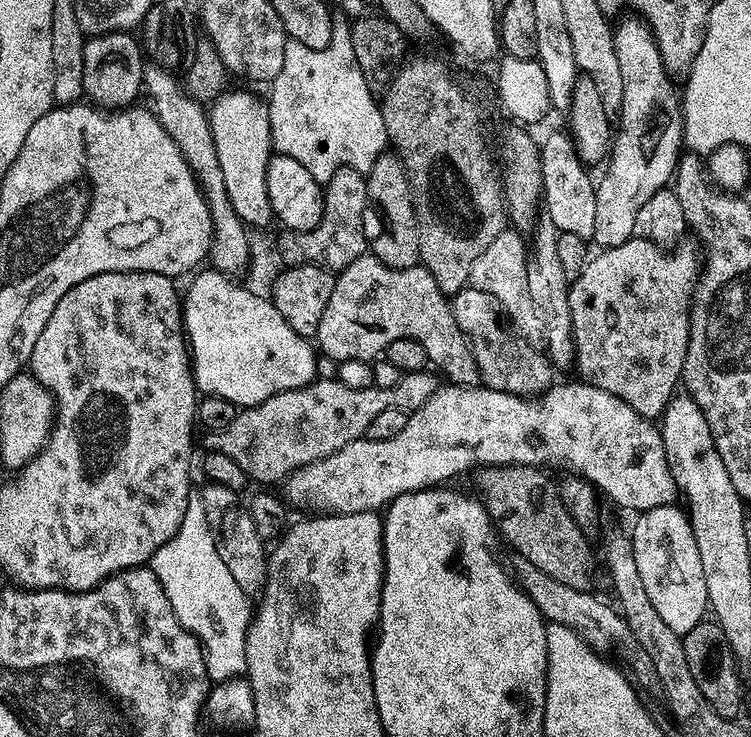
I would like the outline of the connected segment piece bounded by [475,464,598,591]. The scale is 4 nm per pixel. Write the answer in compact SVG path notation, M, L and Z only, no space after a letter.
M489 464L475 473L480 487L479 499L484 501L492 523L510 543L516 544L523 559L533 563L550 578L580 591L589 591L588 571L598 560L592 557L585 529L577 524L560 497L559 487L539 467L518 464Z

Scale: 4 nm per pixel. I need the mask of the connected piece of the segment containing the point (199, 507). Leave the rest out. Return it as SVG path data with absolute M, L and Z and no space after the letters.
M189 495L188 505L178 530L152 555L150 567L166 594L173 614L176 615L183 628L187 624L196 624L196 620L188 620L192 612L208 612L208 608L216 612L220 604L228 604L228 608L232 608L232 612L240 616L240 624L248 624L250 619L249 597L238 586L238 582L234 582L230 570L226 570L226 562L218 558L212 531L206 522L204 503L199 495Z

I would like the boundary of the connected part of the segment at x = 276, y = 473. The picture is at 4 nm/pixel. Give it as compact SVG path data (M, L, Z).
M432 370L422 372L405 372L400 381L389 389L371 387L352 389L339 378L317 379L304 388L295 388L274 394L266 402L256 404L253 408L237 411L230 426L219 433L215 447L222 454L234 458L249 481L257 480L260 486L276 486L294 470L306 466L315 460L326 458L350 442L361 439L367 433L372 419L382 410L400 408L409 414L417 412L434 394L438 387L437 373Z

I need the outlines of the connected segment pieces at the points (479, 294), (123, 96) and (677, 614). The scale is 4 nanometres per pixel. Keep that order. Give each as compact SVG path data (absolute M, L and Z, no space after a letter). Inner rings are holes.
M465 286L451 297L450 303L454 322L458 322L458 330L462 330L462 334L468 339L468 345L472 348L474 362L480 371L480 384L483 387L533 398L547 391L554 380L552 361L541 349L530 346L518 335L509 331L502 319L502 309L496 299L486 294L486 290Z
M131 31L104 32L100 36L88 36L84 41L84 57L82 58L82 82L84 83L84 96L93 105L104 110L119 110L137 103L136 95L141 95L144 83L144 69L146 56L142 51L139 39L132 37Z
M668 504L641 511L635 517L637 518L636 525L630 528L630 535L634 546L634 562L638 562L638 574L642 578L642 586L646 586L646 594L654 610L658 610L662 622L666 622L666 626L670 626L670 630L674 630L674 634L682 638L705 619L709 606L706 594L706 574L702 574L702 558L698 558L698 542L694 542L692 521L681 509L679 512L677 508Z

